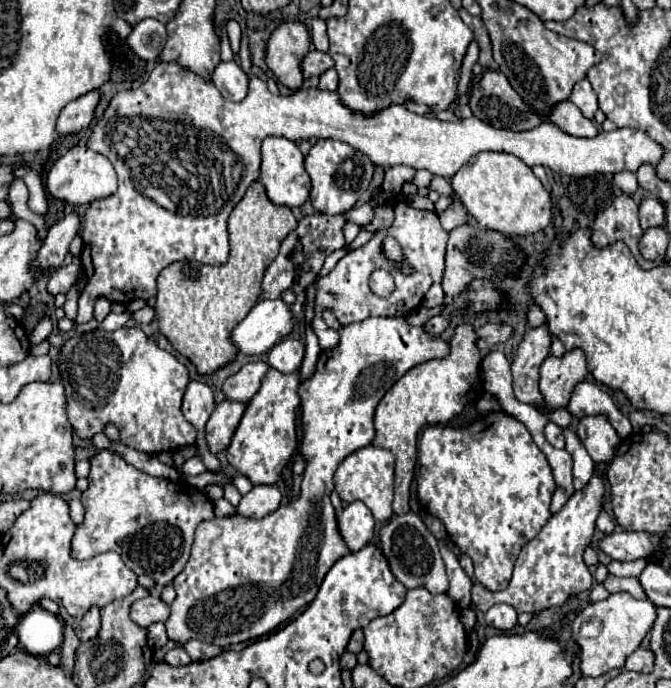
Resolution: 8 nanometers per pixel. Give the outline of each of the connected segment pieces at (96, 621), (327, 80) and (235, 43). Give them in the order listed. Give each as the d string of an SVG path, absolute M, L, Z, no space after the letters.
M90 608L90 612L86 612L86 616L78 624L80 624L76 628L78 638L82 638L82 642L88 642L100 630L100 610L98 608Z
M334 68L326 70L322 76L320 76L320 88L322 90L338 90L338 74Z
M230 20L228 26L226 26L226 30L228 30L228 38L230 38L230 48L232 48L232 52L240 52L240 40L242 40L242 36L240 36L240 26L238 26L238 22L236 22L236 20Z

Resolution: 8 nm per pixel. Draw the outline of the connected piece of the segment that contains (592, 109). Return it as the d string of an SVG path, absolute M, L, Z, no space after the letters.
M586 78L576 82L572 96L570 96L570 102L576 104L588 120L594 120L594 114L598 110L598 100L596 100L596 92L590 88L590 82Z

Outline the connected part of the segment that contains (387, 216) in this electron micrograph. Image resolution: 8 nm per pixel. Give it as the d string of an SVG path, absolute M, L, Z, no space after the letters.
M380 206L380 208L376 208L376 216L374 216L372 224L368 224L364 230L376 232L376 230L388 228L392 224L392 220L394 220L394 210L390 206Z

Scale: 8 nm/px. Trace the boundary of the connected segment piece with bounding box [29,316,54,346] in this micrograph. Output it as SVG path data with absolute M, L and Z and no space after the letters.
M44 317L29 336L31 346L36 346L46 339L53 331L54 323L50 317Z

